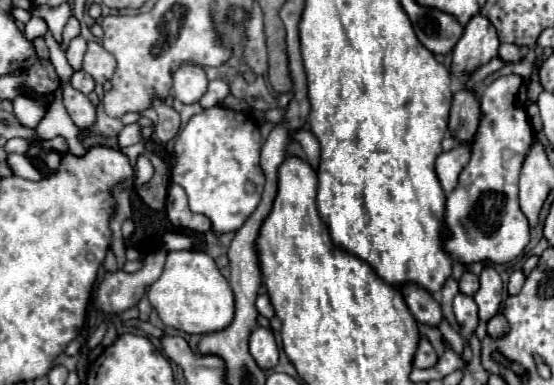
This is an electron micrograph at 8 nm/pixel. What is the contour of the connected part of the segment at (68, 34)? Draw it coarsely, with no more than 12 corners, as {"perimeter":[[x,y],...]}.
{"perimeter":[[71,17],[63,31],[63,49],[79,35],[79,21]]}

